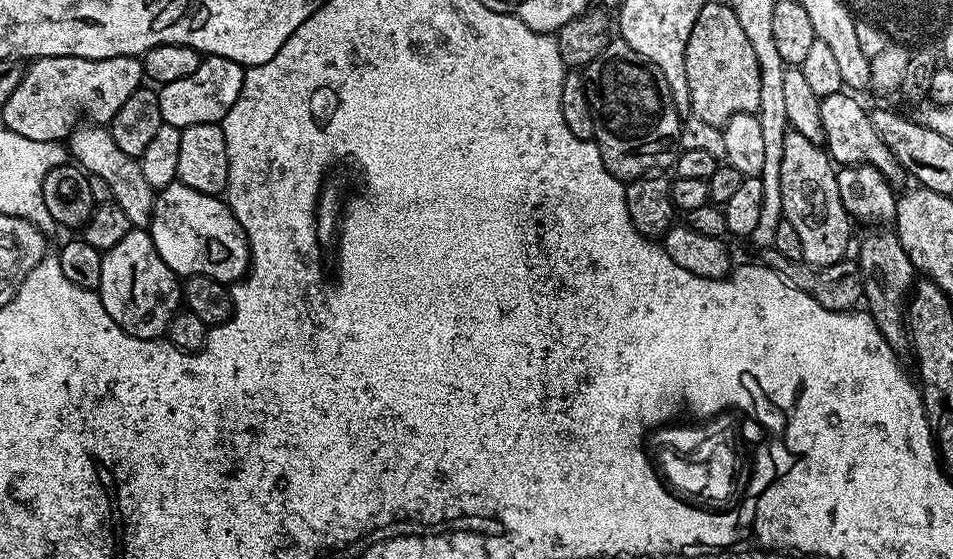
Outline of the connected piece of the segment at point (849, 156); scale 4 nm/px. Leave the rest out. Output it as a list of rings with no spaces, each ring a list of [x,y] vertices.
[[[841,90],[823,97],[820,102],[822,110],[822,130],[824,131],[824,143],[826,151],[837,165],[869,164],[874,166],[888,179],[889,184],[899,186],[906,180],[904,167],[896,160],[894,154],[882,140],[882,134],[874,130],[874,122],[869,109],[863,108],[855,100],[853,93]]]

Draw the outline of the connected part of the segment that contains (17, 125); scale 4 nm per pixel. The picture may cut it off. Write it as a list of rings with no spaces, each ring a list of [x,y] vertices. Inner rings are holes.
[[[41,56],[25,67],[18,90],[10,94],[10,102],[6,102],[2,109],[2,124],[22,138],[34,138],[34,142],[60,142],[77,127],[76,119],[83,112],[92,115],[93,125],[111,125],[114,114],[122,110],[122,102],[126,102],[126,98],[130,98],[130,94],[141,87],[144,79],[144,65],[135,56],[105,60]]]

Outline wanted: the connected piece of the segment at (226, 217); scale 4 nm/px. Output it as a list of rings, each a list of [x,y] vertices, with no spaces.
[[[179,182],[168,184],[159,189],[154,202],[150,231],[162,262],[181,278],[208,276],[235,282],[250,267],[248,235],[220,196],[190,190],[190,186]]]

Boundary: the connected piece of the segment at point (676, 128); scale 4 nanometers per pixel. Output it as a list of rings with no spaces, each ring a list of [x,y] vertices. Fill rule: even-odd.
[[[612,38],[608,41],[608,48],[602,50],[602,54],[598,54],[598,58],[594,58],[594,62],[583,69],[582,75],[594,118],[594,143],[606,170],[620,181],[627,182],[637,180],[639,176],[660,174],[671,169],[678,155],[676,147],[680,139],[682,116],[672,101],[672,91],[670,86],[666,86],[666,78],[662,78],[662,70],[642,58],[638,50],[630,50],[624,40]]]

